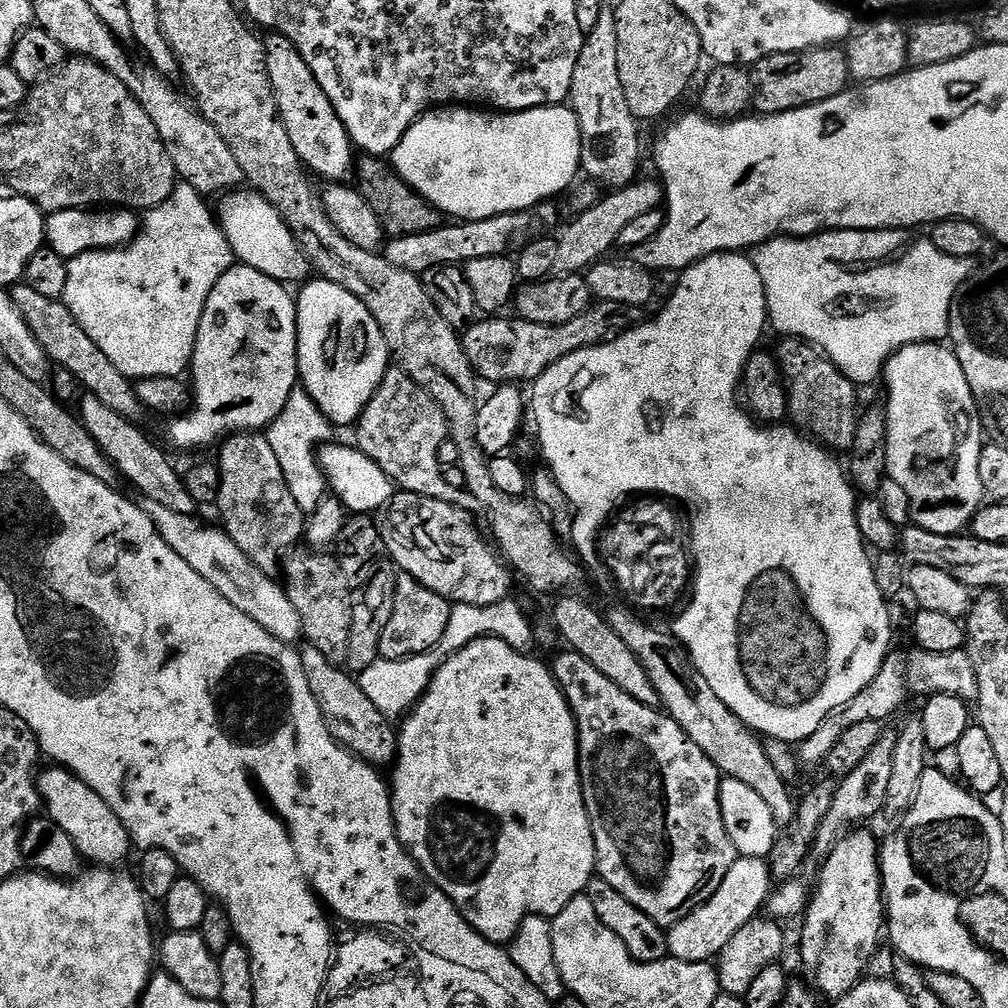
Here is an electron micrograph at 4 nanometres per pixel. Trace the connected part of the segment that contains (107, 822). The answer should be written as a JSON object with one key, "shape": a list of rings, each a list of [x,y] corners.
{"shape":[[[63,766],[48,767],[52,768],[46,769],[45,772],[43,769],[38,776],[40,798],[46,815],[58,822],[58,826],[62,826],[62,830],[66,830],[70,838],[74,838],[74,846],[78,846],[85,861],[92,860],[88,862],[96,866],[123,865],[120,863],[134,852],[134,845],[118,814],[114,814],[114,810],[110,810],[106,801],[94,794],[94,790],[90,790],[90,786],[86,786],[82,778],[78,778]]]}

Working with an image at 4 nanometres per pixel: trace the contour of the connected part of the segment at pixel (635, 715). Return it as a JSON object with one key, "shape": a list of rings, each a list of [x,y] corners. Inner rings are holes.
{"shape":[[[571,650],[563,651],[550,660],[550,667],[552,676],[562,690],[572,711],[572,716],[576,719],[576,733],[580,747],[580,781],[584,791],[586,810],[592,823],[594,846],[596,847],[596,870],[599,879],[610,882],[610,886],[614,886],[614,890],[618,890],[618,894],[622,894],[622,898],[626,898],[626,902],[634,902],[634,906],[638,906],[638,910],[642,910],[642,914],[654,918],[654,922],[658,922],[661,928],[665,930],[673,928],[675,924],[682,922],[682,918],[686,918],[695,908],[705,904],[719,890],[722,886],[722,878],[726,878],[726,874],[730,874],[730,866],[734,866],[734,862],[738,859],[736,842],[730,838],[730,834],[726,830],[726,822],[722,822],[721,774],[714,766],[714,762],[710,762],[710,758],[706,758],[706,754],[702,754],[702,750],[698,750],[698,746],[694,746],[694,742],[684,733],[682,726],[678,726],[678,722],[674,722],[671,716],[665,714],[660,708],[651,708],[638,702],[638,698],[630,698],[630,694],[626,694],[626,690],[614,686],[614,682],[610,682],[610,678],[606,678],[606,674],[598,671],[591,662],[586,662],[586,658],[582,658],[582,654]]]}

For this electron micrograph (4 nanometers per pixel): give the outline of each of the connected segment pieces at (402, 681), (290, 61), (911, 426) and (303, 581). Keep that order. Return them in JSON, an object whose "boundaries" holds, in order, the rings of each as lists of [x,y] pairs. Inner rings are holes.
{"boundaries":[[[[509,598],[494,606],[455,605],[450,614],[450,622],[446,626],[446,634],[442,634],[442,642],[437,648],[401,660],[378,659],[370,666],[366,666],[366,670],[358,673],[358,683],[366,693],[366,698],[370,698],[370,702],[374,702],[378,710],[382,710],[387,720],[396,722],[407,716],[412,705],[423,696],[425,688],[432,681],[433,674],[440,669],[440,665],[470,642],[483,636],[497,636],[498,639],[505,640],[514,650],[525,654],[531,653],[532,647],[537,647],[538,644],[534,624],[524,617],[523,610],[514,601],[515,599]]],[[[268,34],[263,37],[263,42],[280,120],[286,126],[286,134],[290,134],[298,158],[309,173],[317,172],[324,182],[347,181],[354,168],[354,145],[342,118],[338,118],[330,98],[326,98],[326,90],[318,86],[318,78],[314,78],[310,66],[306,66],[290,38]]],[[[940,342],[931,344],[908,344],[900,348],[884,365],[883,383],[888,383],[886,419],[887,475],[910,498],[915,527],[930,530],[930,534],[961,535],[985,503],[982,477],[978,474],[978,458],[986,437],[980,425],[980,412],[976,409],[978,397],[970,390],[966,374],[962,374],[962,362],[952,353],[951,347]]],[[[320,550],[300,551],[293,551],[285,559],[282,576],[285,576],[283,579],[286,581],[290,602],[294,602],[294,610],[298,610],[298,616],[302,618],[303,639],[311,647],[317,648],[326,658],[326,662],[347,665],[354,599],[354,592],[348,589],[351,588],[350,581],[346,578],[346,574],[342,574],[340,561],[335,555],[325,554]]]]}

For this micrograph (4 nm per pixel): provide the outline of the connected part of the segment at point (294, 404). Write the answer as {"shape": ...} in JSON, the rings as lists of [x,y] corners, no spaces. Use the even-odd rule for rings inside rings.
{"shape":[[[298,384],[291,391],[281,414],[268,426],[264,434],[281,463],[282,474],[286,477],[286,484],[295,502],[306,514],[311,514],[328,492],[327,480],[318,462],[316,449],[331,441],[332,431],[334,428],[331,421],[322,414],[303,385]]]}

